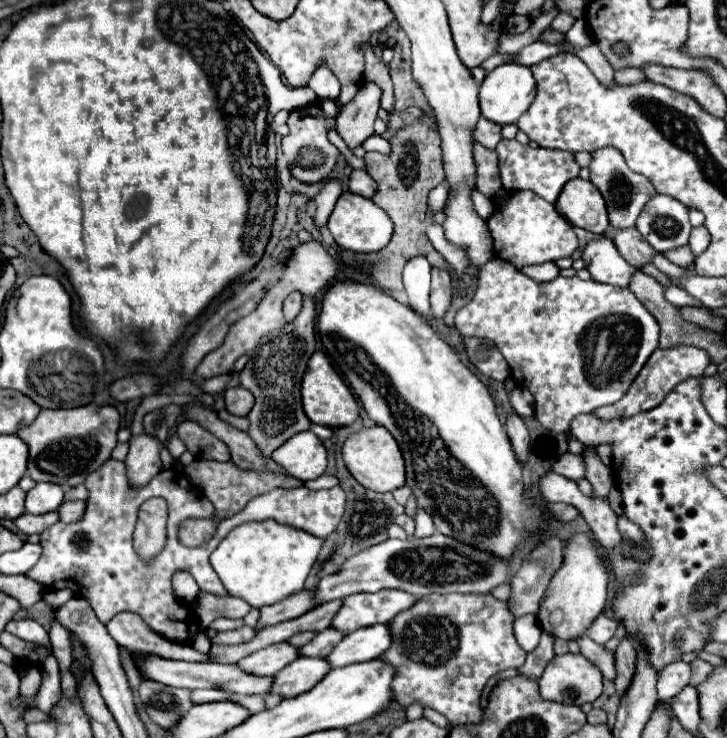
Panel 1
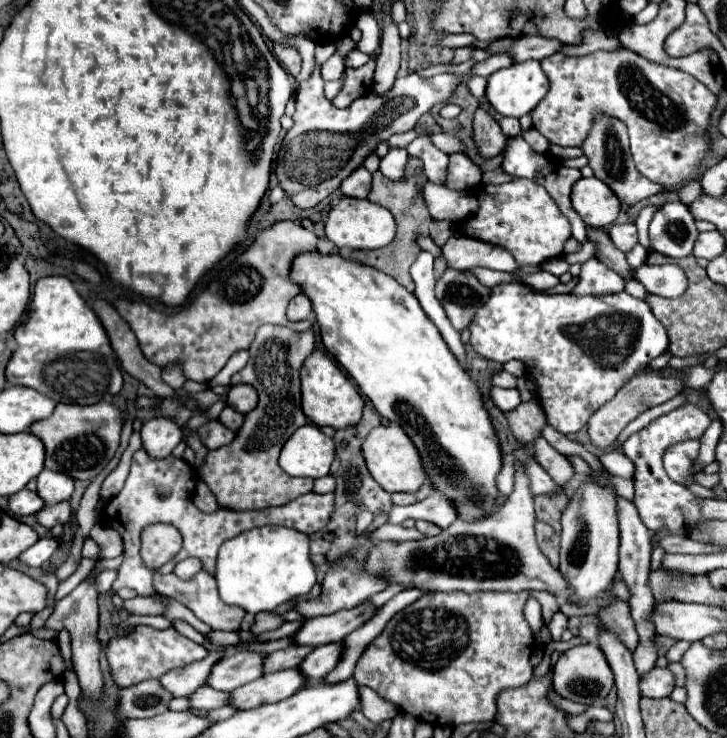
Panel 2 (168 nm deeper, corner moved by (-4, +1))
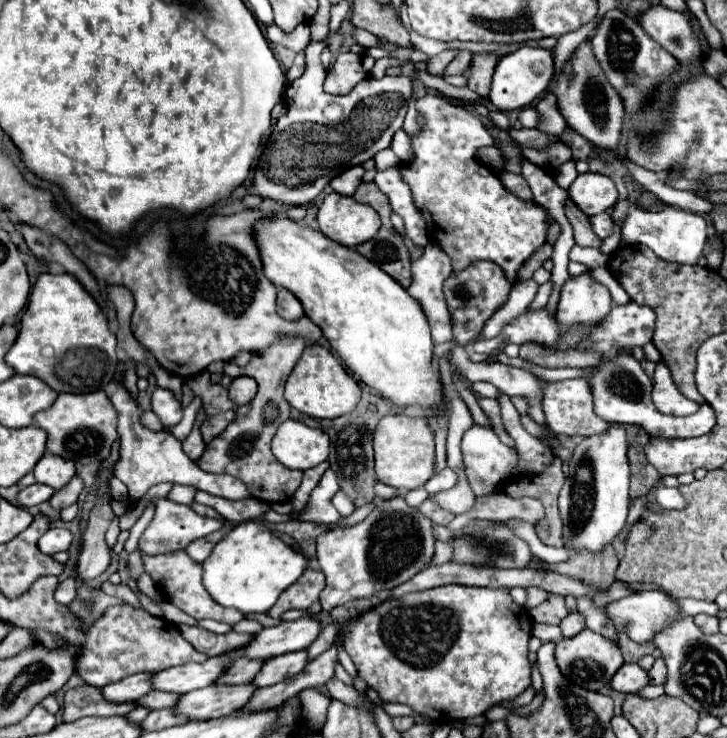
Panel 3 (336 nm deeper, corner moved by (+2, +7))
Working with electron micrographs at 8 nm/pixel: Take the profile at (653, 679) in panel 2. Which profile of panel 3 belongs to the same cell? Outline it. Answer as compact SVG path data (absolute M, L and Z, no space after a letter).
M624 663L610 681L610 687L622 693L638 693L644 685L648 685L648 673L636 663Z

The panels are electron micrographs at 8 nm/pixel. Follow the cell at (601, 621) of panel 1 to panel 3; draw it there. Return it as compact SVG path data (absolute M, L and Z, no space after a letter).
M568 613L560 623L560 629L562 629L564 637L574 637L584 627L586 627L586 619L584 619L584 615L578 615L578 613Z

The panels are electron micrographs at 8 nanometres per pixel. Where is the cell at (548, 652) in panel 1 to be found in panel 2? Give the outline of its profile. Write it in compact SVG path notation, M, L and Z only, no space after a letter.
M554 613L554 617L552 617L552 621L548 623L548 629L550 629L550 633L552 633L552 637L558 637L558 641L562 639L562 633L566 631L566 623L568 623L568 617L564 615L564 613Z

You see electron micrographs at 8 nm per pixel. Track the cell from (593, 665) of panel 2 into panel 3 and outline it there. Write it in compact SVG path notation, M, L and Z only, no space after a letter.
M590 629L580 631L576 637L558 641L556 643L556 661L558 661L562 675L568 681L572 681L584 689L590 689L590 691L600 691L602 687L606 687L610 683L612 675L624 665L620 645L594 633L594 631L590 631Z

